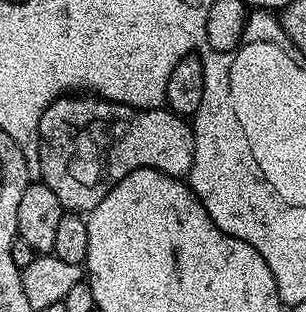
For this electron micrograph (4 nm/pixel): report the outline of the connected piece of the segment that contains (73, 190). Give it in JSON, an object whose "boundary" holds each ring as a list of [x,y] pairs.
{"boundary":[[[70,94],[51,102],[43,110],[43,118],[37,127],[37,149],[41,163],[40,179],[49,187],[51,194],[59,198],[62,209],[88,214],[127,174],[140,168],[154,168],[168,176],[188,177],[193,169],[195,142],[191,139],[191,124],[176,112],[161,108],[132,108],[116,104],[113,100],[78,98]]]}

